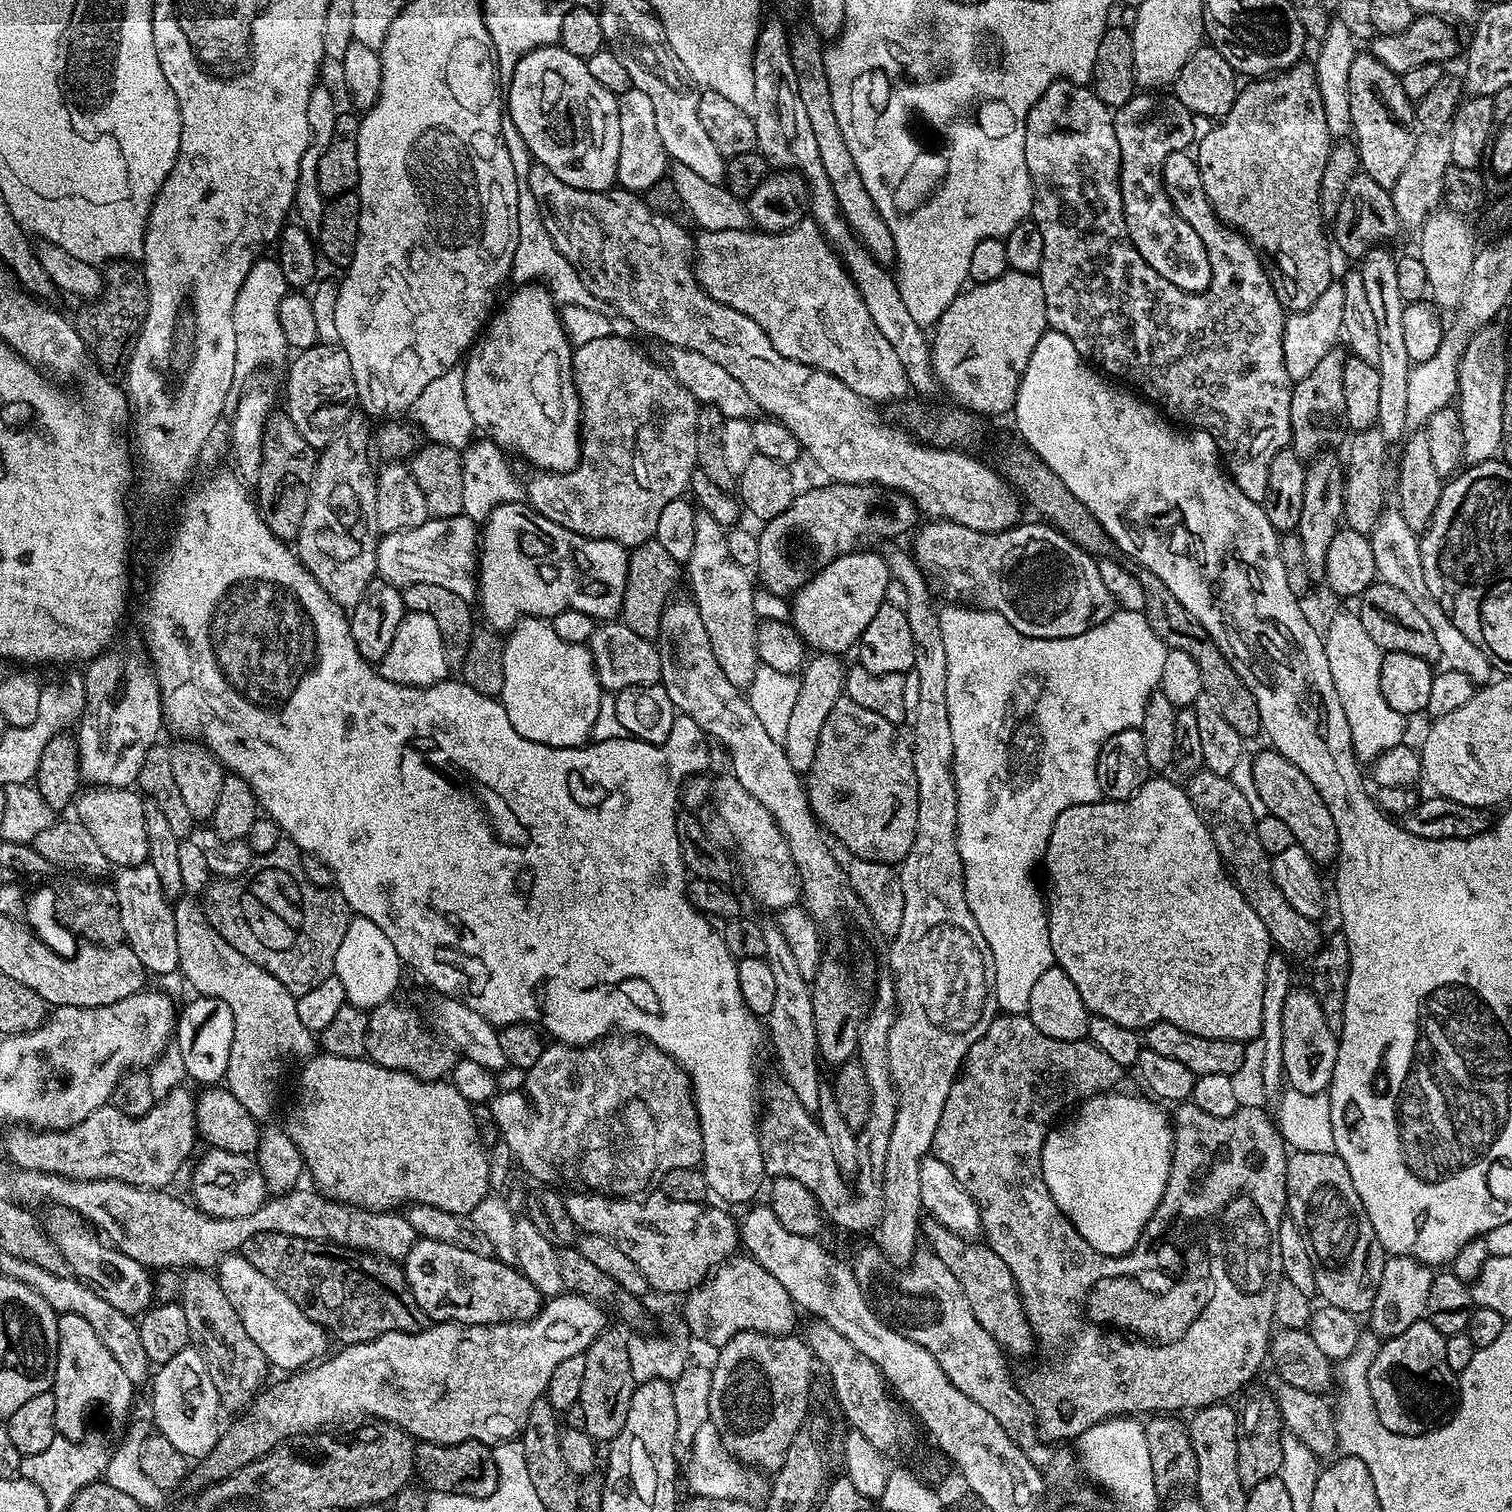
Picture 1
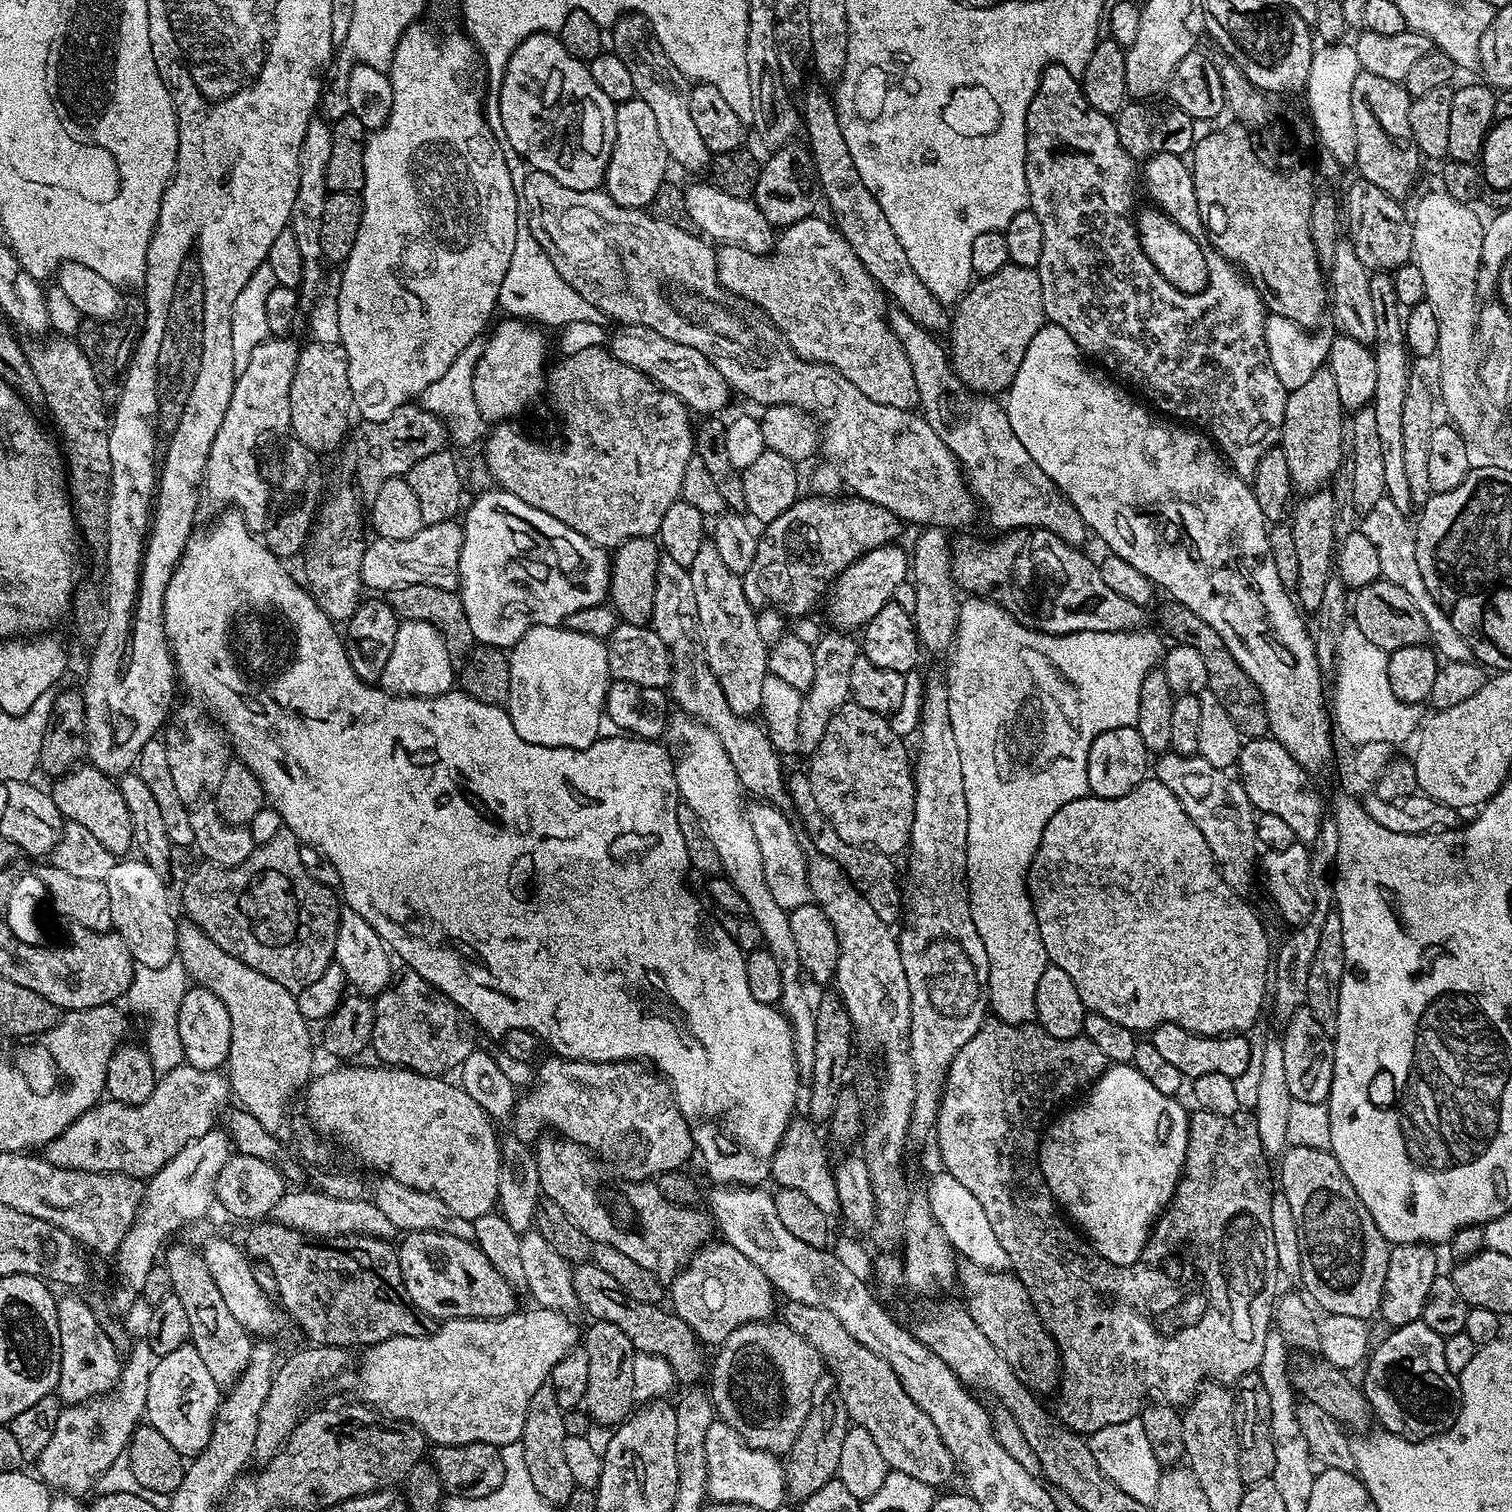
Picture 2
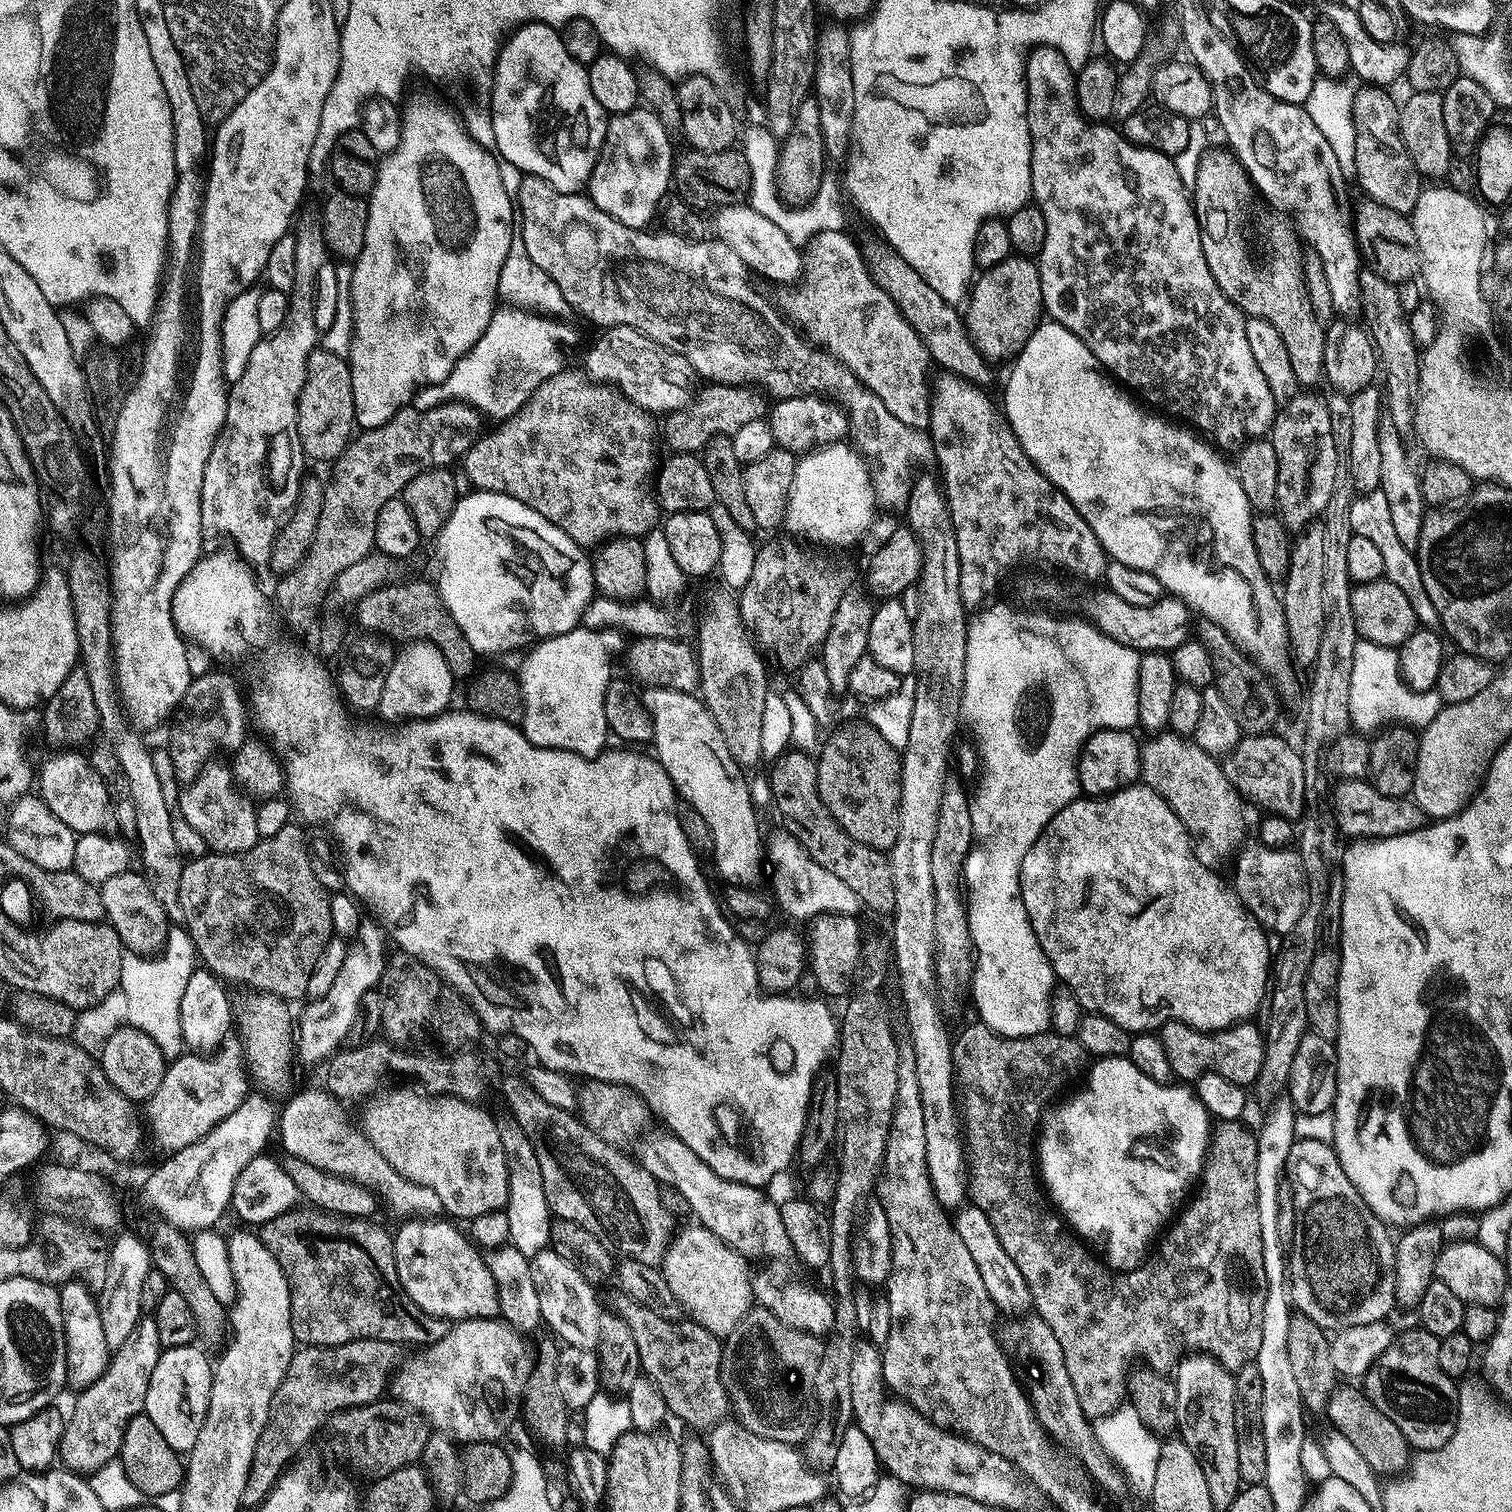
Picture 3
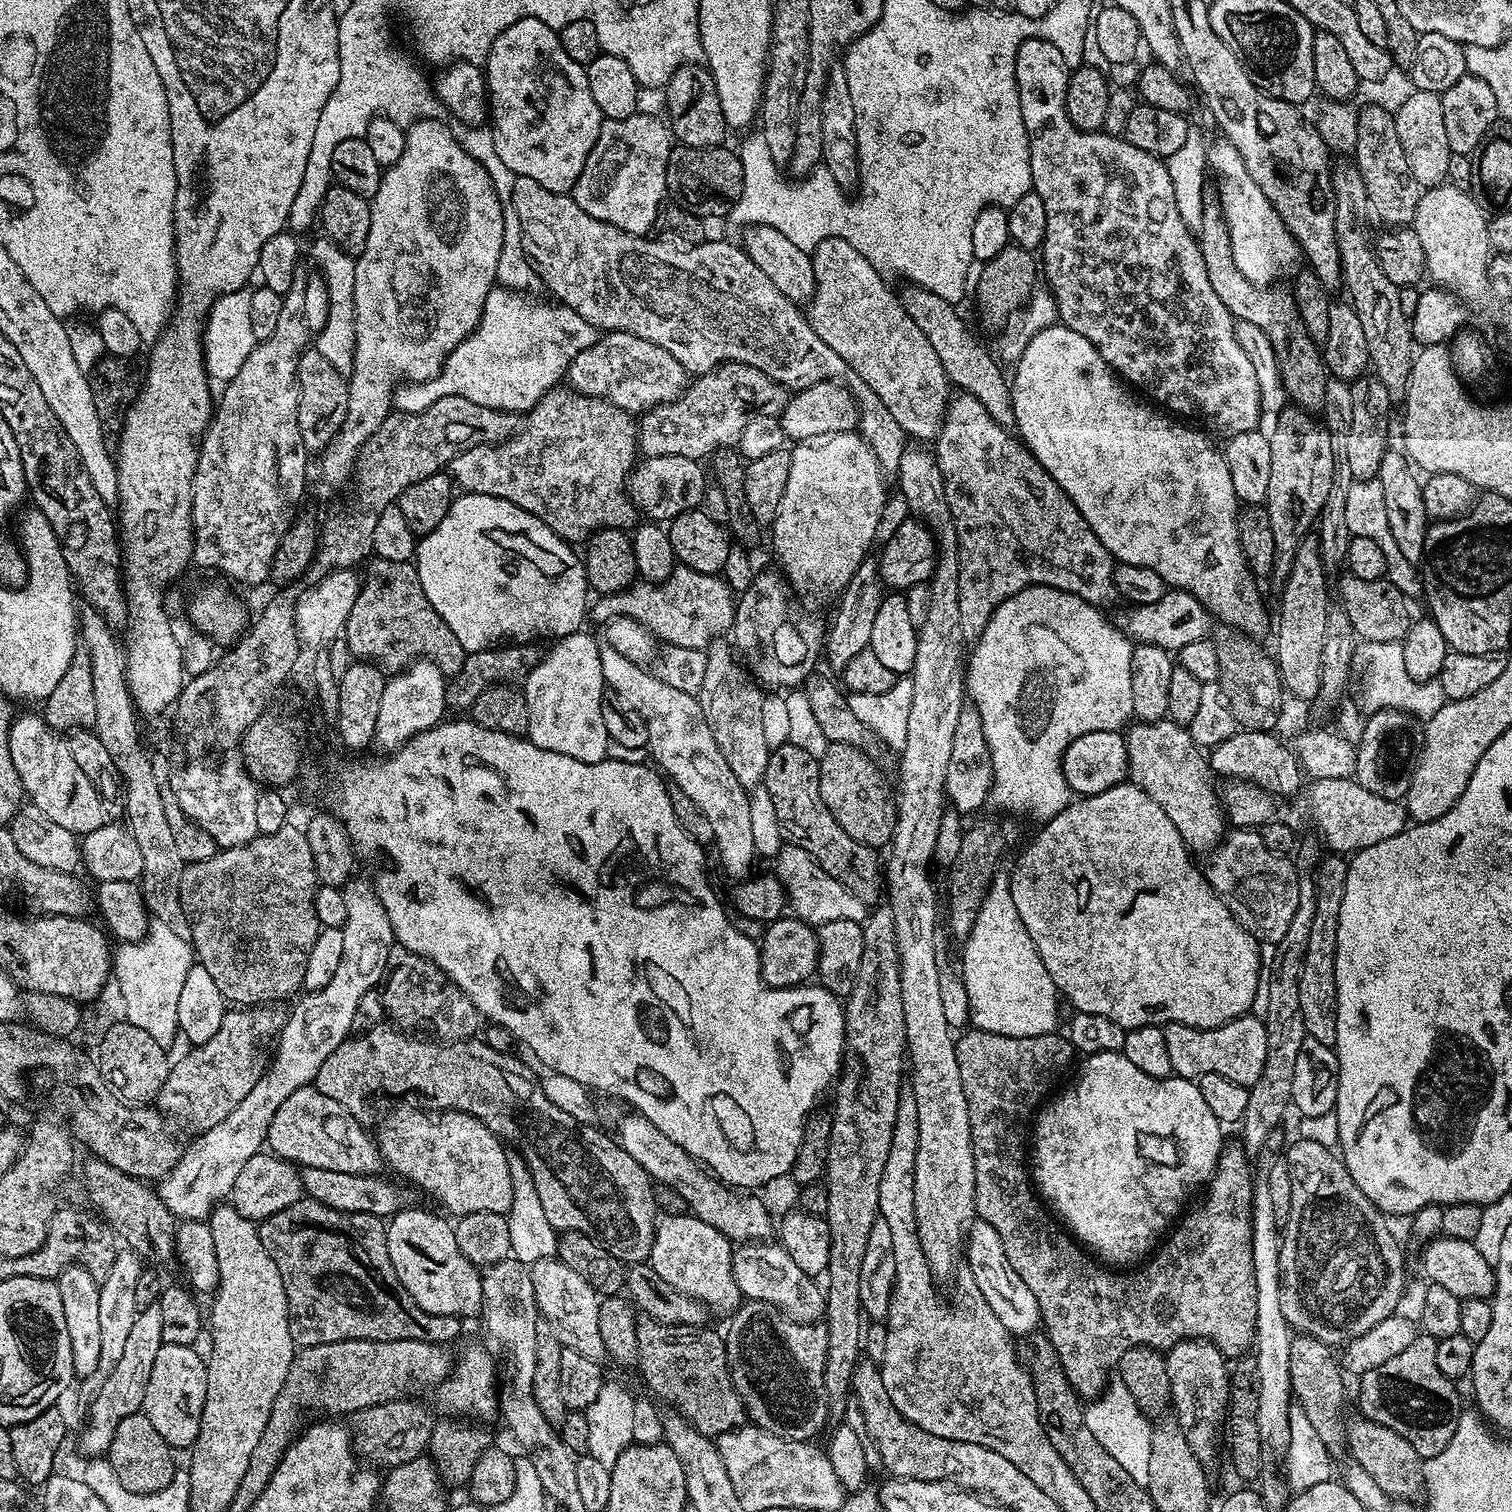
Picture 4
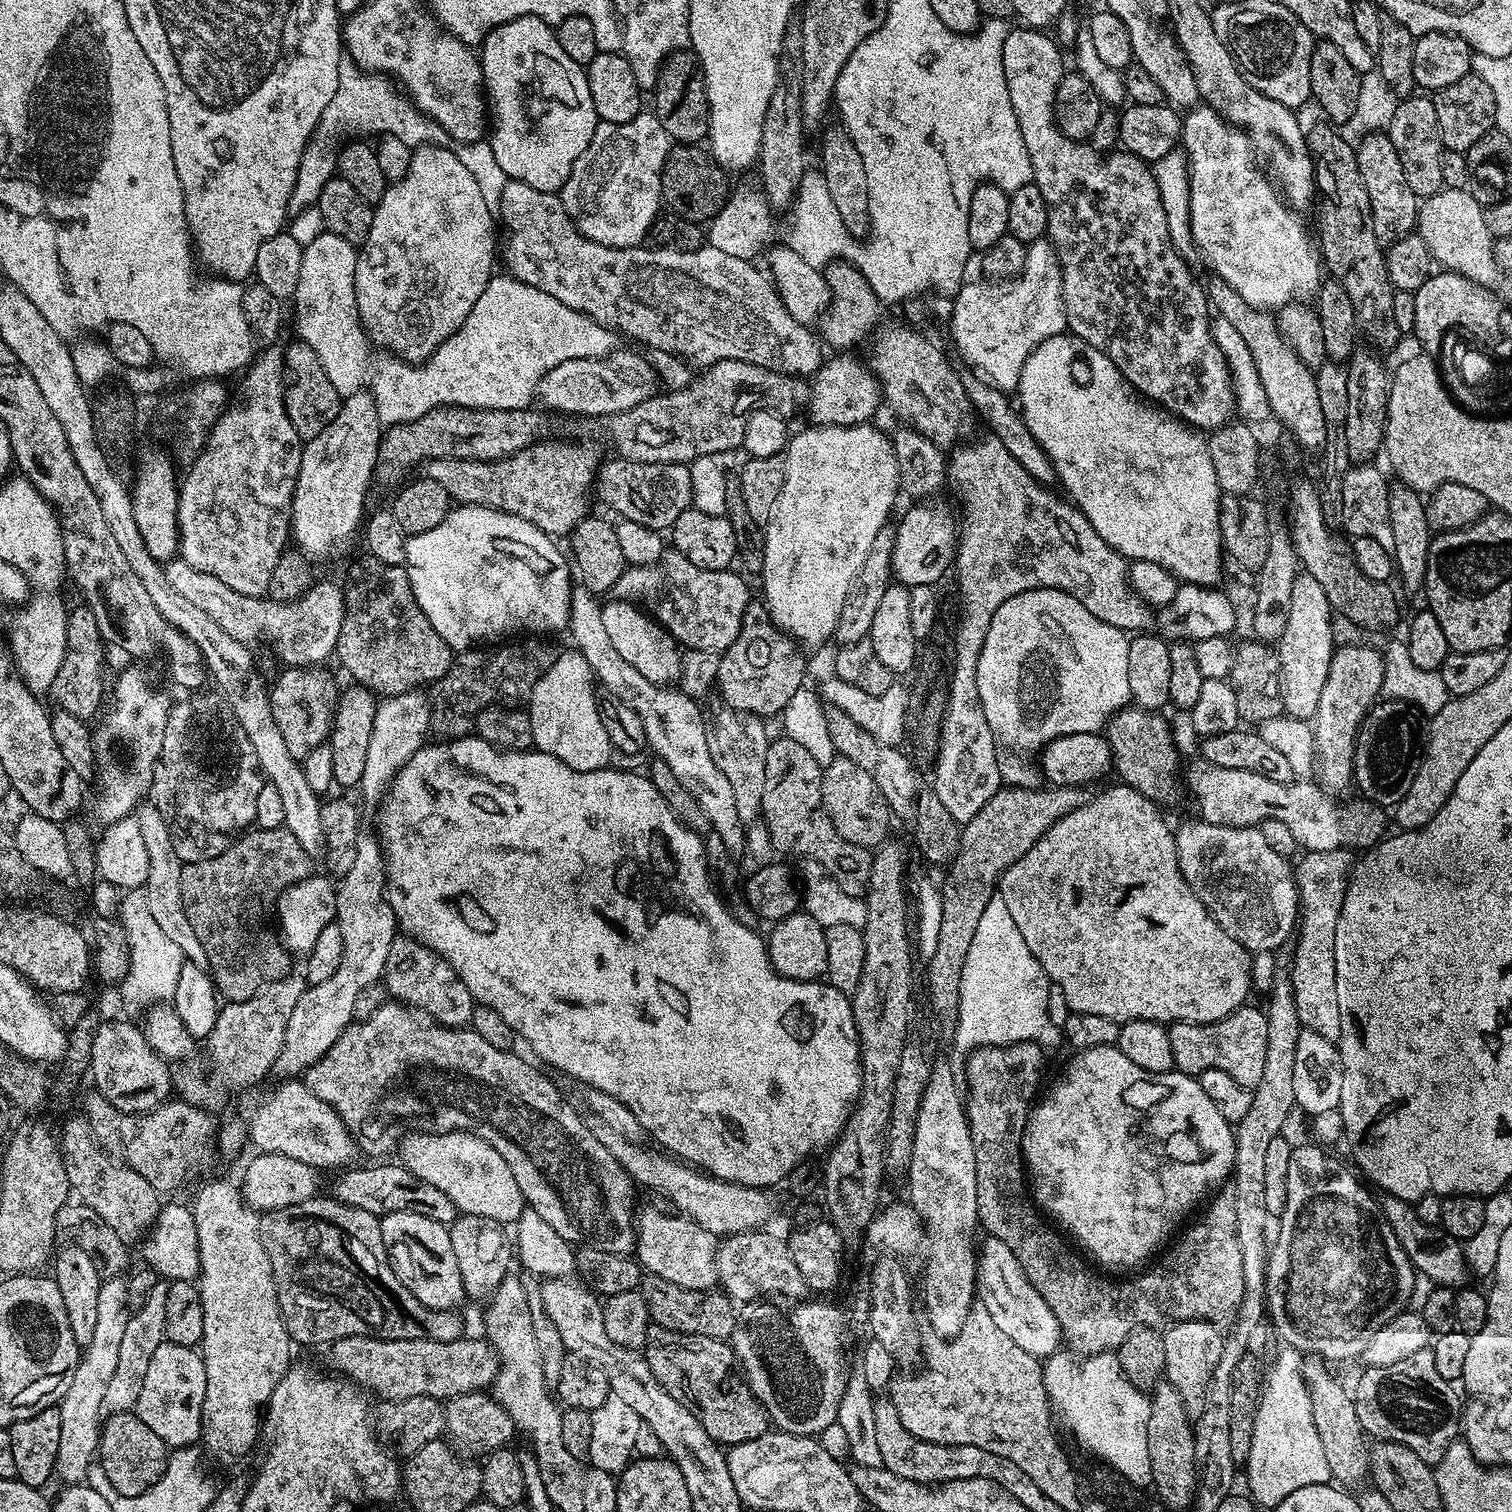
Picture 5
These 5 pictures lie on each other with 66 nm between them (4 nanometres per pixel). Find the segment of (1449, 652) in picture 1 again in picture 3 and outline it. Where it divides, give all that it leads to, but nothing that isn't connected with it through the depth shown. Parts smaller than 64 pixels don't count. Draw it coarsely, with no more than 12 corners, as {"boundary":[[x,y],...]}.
{"boundary":[[1386,494],[1357,495],[1355,535],[1382,553],[1384,576],[1414,606],[1417,621],[1440,619],[1422,586],[1420,562],[1394,530]]}

